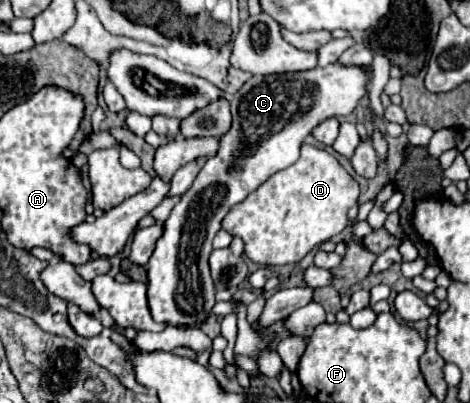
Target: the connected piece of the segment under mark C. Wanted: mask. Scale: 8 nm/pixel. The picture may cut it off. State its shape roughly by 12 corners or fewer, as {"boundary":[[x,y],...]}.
{"boundary":[[329,64],[253,76],[233,126],[163,222],[155,322],[215,306],[221,220],[307,134],[349,116],[371,74]]}

